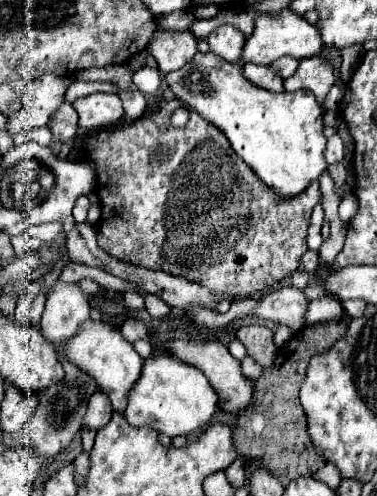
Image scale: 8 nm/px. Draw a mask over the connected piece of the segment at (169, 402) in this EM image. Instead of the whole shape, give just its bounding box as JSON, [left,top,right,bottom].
[125,356,219,436]

